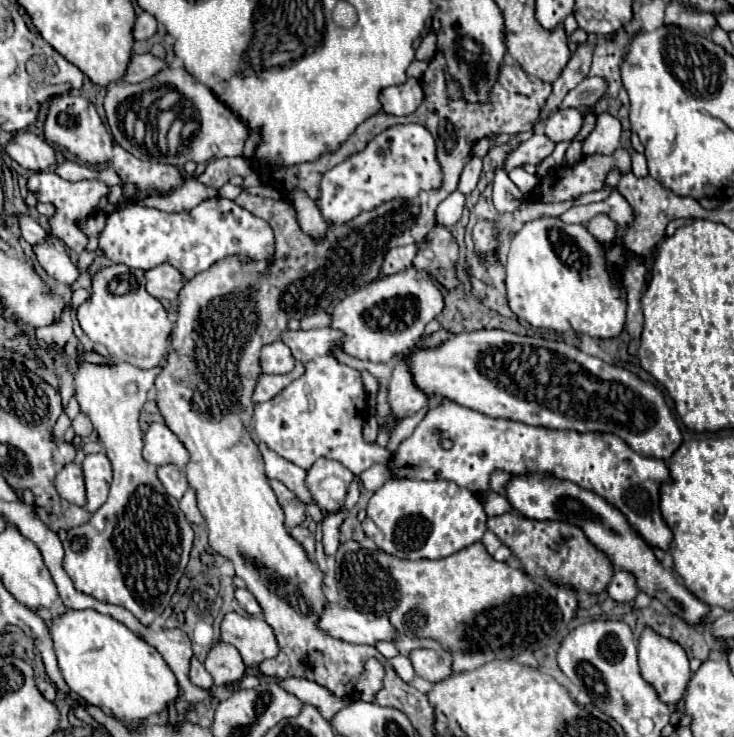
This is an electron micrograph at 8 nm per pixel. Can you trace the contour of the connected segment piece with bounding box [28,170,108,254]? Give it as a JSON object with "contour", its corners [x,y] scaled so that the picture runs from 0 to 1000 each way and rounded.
{"contour":[[[60,231],[60,233],[49,233],[38,242],[38,258],[44,258],[52,269],[52,274],[68,274],[76,288],[74,293],[65,299],[68,301],[68,318],[76,320],[79,326],[84,326],[98,342],[109,345],[112,339],[117,339],[120,334],[120,320],[112,312],[112,304],[128,293],[134,288],[134,277],[136,269],[147,263],[147,252],[136,244],[109,244],[109,247],[93,247],[87,242],[82,242],[74,231]]]}

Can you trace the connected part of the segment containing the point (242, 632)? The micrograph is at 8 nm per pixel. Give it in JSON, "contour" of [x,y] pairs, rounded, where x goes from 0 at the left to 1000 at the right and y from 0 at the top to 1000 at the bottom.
{"contour":[[[313,830],[302,841],[302,871],[324,879],[332,901],[338,906],[351,906],[354,898],[373,893],[379,887],[379,874],[371,852],[362,841],[327,836]]]}

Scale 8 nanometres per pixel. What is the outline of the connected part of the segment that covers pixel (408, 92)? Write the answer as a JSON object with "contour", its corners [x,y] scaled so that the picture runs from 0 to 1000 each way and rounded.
{"contour":[[[556,106],[550,114],[529,117],[518,125],[520,152],[537,155],[537,157],[556,157],[556,155],[567,152],[575,133],[578,133],[578,125],[567,106],[561,106],[561,109]]]}

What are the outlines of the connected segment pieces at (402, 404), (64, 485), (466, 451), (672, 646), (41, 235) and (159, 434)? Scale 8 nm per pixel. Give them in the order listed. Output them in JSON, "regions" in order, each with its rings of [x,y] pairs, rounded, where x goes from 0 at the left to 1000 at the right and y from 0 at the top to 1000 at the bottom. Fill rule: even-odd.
{"regions":[[[[542,488],[542,494],[537,497],[537,505],[534,505],[531,524],[529,524],[531,567],[537,573],[545,573],[550,567],[567,562],[572,554],[578,554],[580,543],[583,543],[583,537],[564,524],[553,491]]],[[[101,627],[87,632],[76,646],[76,665],[87,678],[104,687],[117,687],[117,659],[114,659],[112,635]]],[[[605,540],[597,554],[580,562],[564,589],[542,605],[531,621],[531,638],[540,649],[616,651],[643,668],[665,665],[665,651],[673,638],[689,638],[695,643],[744,640],[766,651],[779,651],[782,657],[820,673],[853,700],[858,714],[886,744],[910,746],[918,730],[899,697],[899,659],[916,651],[910,632],[905,624],[864,613],[839,589],[719,578],[714,573],[662,564]],[[594,581],[599,581],[602,589],[591,589],[589,583]],[[599,592],[619,597],[616,611],[599,608]]],[[[880,852],[872,863],[869,896],[872,896],[875,920],[894,936],[894,942],[902,953],[907,953],[910,958],[918,958],[935,944],[935,934],[937,934],[937,925],[943,920],[943,909],[937,901],[937,890],[926,874],[907,868],[907,866],[896,863],[894,858],[888,858],[886,852]]],[[[27,293],[27,312],[30,312],[30,320],[38,331],[49,334],[49,331],[60,331],[63,323],[65,323],[65,315],[41,293]]],[[[207,575],[196,589],[196,624],[210,632],[237,630],[251,635],[259,624],[259,616],[248,597],[226,575]]]]}

